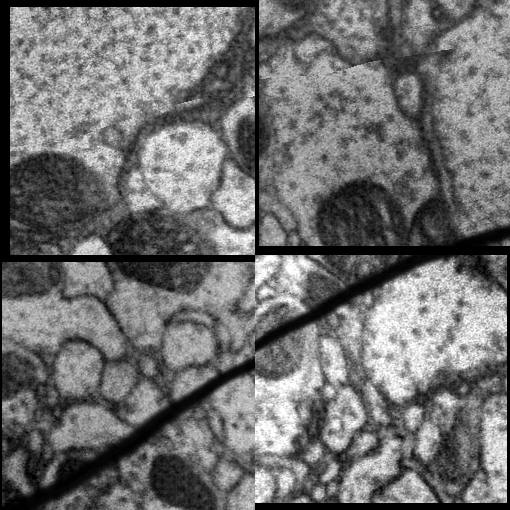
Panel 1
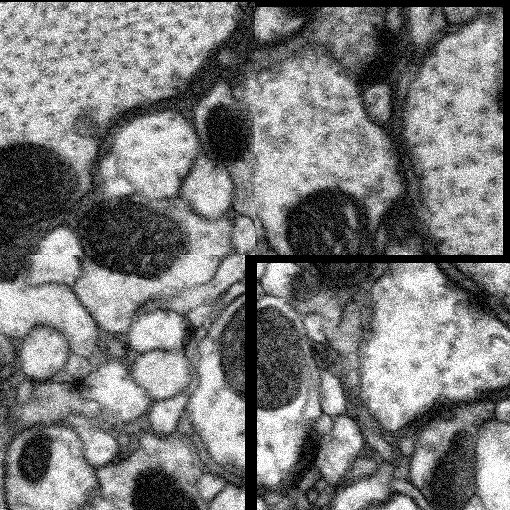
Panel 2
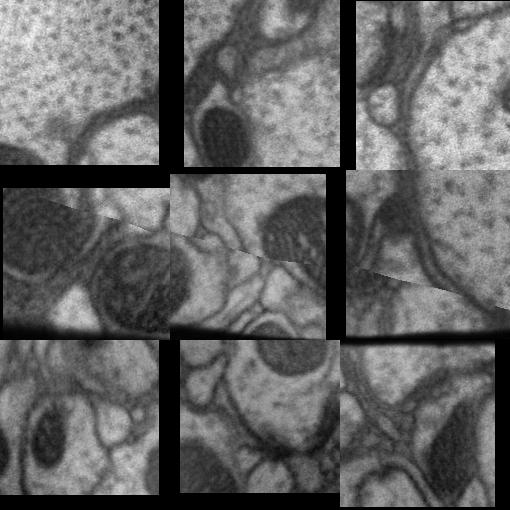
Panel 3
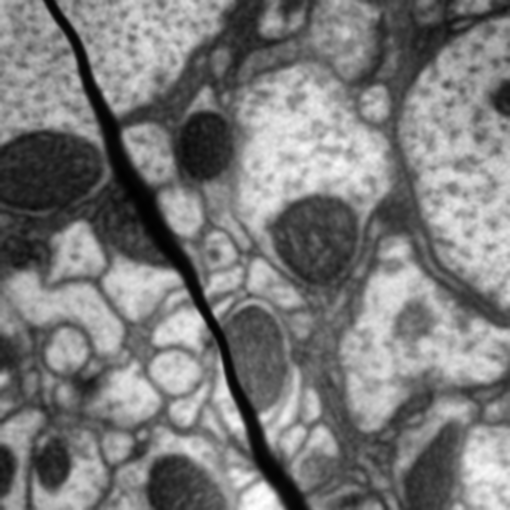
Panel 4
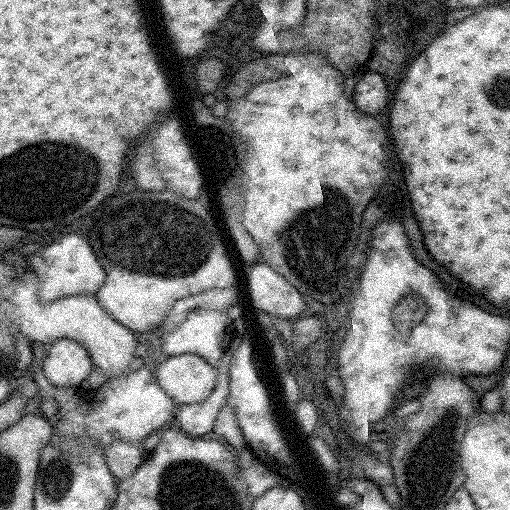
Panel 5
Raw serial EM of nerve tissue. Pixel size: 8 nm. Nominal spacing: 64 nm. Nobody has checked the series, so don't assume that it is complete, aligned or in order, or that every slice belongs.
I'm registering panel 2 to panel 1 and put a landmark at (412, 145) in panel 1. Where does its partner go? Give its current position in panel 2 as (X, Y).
(381, 151)

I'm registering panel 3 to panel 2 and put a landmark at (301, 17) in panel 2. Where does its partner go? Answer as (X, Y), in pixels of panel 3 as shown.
(305, 15)

